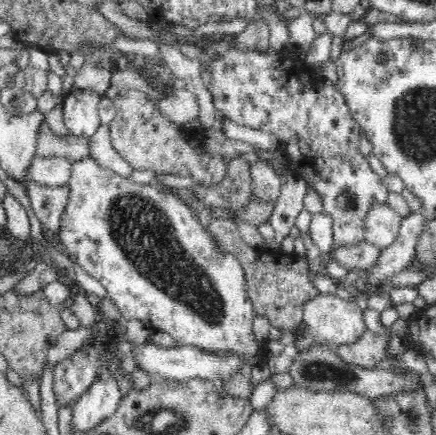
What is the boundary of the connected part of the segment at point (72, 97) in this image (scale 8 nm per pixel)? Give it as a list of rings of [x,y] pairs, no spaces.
[[[74,88],[62,105],[64,124],[72,136],[94,136],[101,127],[99,103],[102,95]]]

